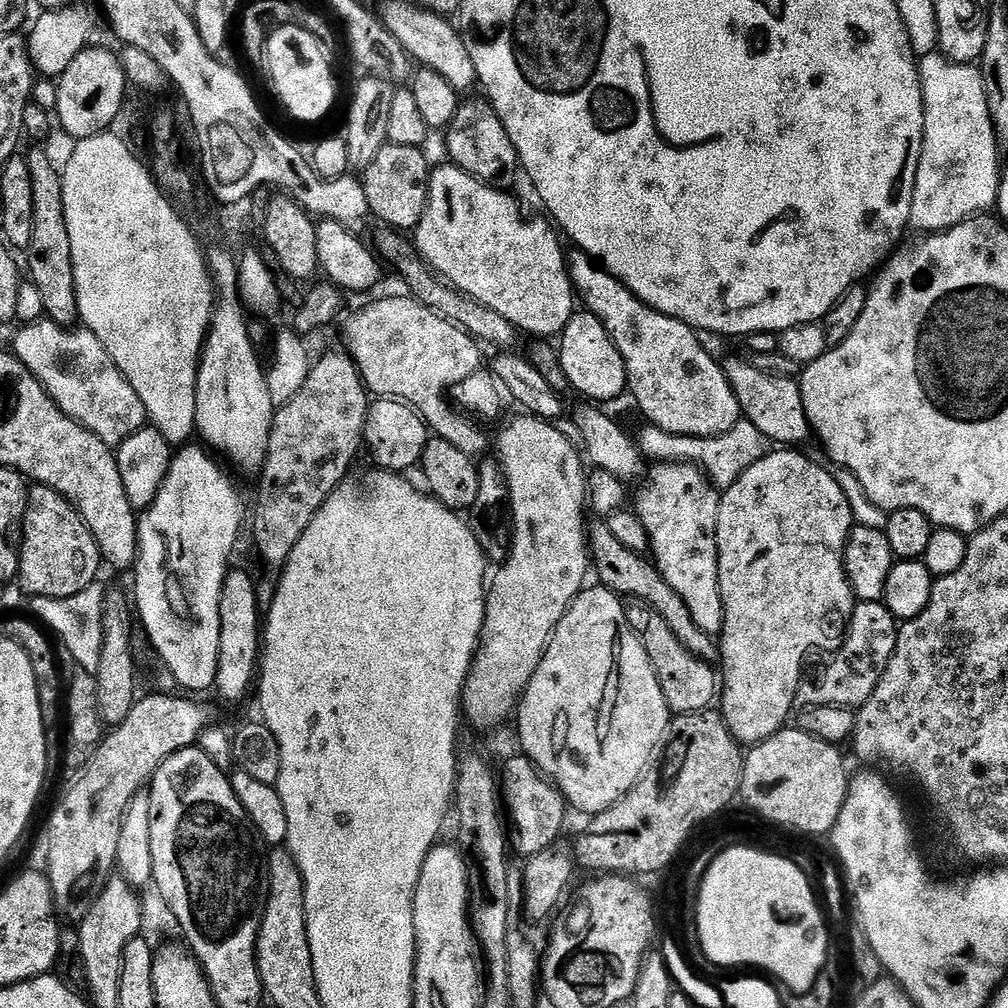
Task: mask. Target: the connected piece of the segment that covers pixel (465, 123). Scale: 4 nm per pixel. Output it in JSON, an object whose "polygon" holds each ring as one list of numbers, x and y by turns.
{"polygon":[[485,101,461,103,444,135,451,163,475,176,476,179,490,182,495,180,494,178,508,176,514,170,517,171,519,156,516,147,506,134,500,117]]}

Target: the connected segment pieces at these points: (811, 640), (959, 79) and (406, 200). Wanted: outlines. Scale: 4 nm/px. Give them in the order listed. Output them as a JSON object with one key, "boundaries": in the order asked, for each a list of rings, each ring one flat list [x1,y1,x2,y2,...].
{"boundaries":[[[800,450,772,451,723,489,716,527,724,607,724,629,718,637,720,660,724,664,718,708,732,737,741,746,761,744,789,723,788,715,800,688,804,655,819,642,824,619,832,611,848,614,854,607,852,584,844,569,844,548,854,519,843,486,826,469,807,460]],[[939,51,919,57,918,67,924,95,924,143,920,146,920,165,916,171,910,224,913,229,921,228,921,233,935,234,953,228,962,220,987,213,984,211,997,203,1002,156,996,148,995,128,987,108,981,69,972,64,954,64]],[[386,143,362,172,362,183,368,199,368,210,373,217,381,220,381,225,389,229,415,229,424,212,424,203,428,200,428,178,430,163,423,151,414,146,398,146]]]}

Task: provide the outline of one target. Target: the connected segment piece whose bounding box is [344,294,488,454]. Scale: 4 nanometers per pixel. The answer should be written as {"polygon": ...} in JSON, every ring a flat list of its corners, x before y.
{"polygon":[[411,295,392,296,389,300,376,300,368,304,344,328,346,351,356,362,360,377,369,393,380,398,395,398,419,412,424,423,439,439,458,446,458,450,469,454,477,454,487,446,488,440,481,429,468,428,468,424,460,424,460,420,452,420,452,412,448,412,446,393,456,383,458,374,469,369,482,367,477,341,467,332,456,330,454,324,433,312,426,305,413,299]]}

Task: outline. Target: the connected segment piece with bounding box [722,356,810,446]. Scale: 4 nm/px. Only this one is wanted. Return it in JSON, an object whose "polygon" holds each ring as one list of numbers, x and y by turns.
{"polygon":[[732,356,723,361,722,367,734,394,738,398,743,419,758,426,765,441,776,446,800,446,810,436,808,415,802,402,800,385,791,376,779,376,773,372,763,372,755,367,751,359,743,360,740,356]]}

